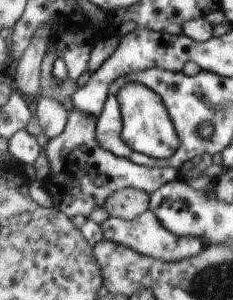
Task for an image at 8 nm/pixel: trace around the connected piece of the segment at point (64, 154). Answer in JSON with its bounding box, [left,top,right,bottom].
[42,107,179,219]

